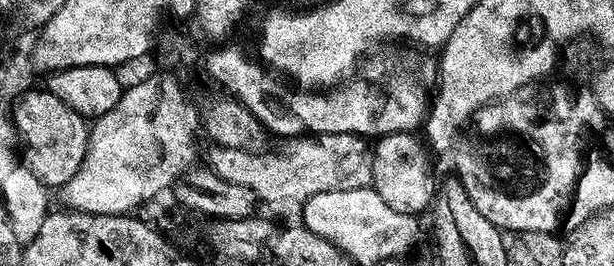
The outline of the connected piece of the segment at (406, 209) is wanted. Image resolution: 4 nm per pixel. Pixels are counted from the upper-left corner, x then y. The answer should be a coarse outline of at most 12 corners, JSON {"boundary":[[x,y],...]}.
{"boundary":[[415,133],[374,144],[373,189],[395,212],[433,201],[430,159]]}

